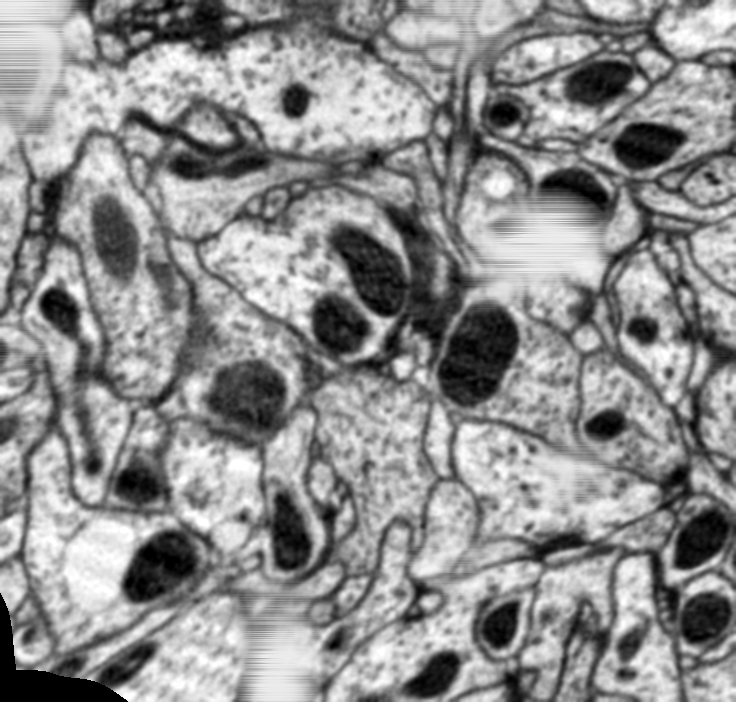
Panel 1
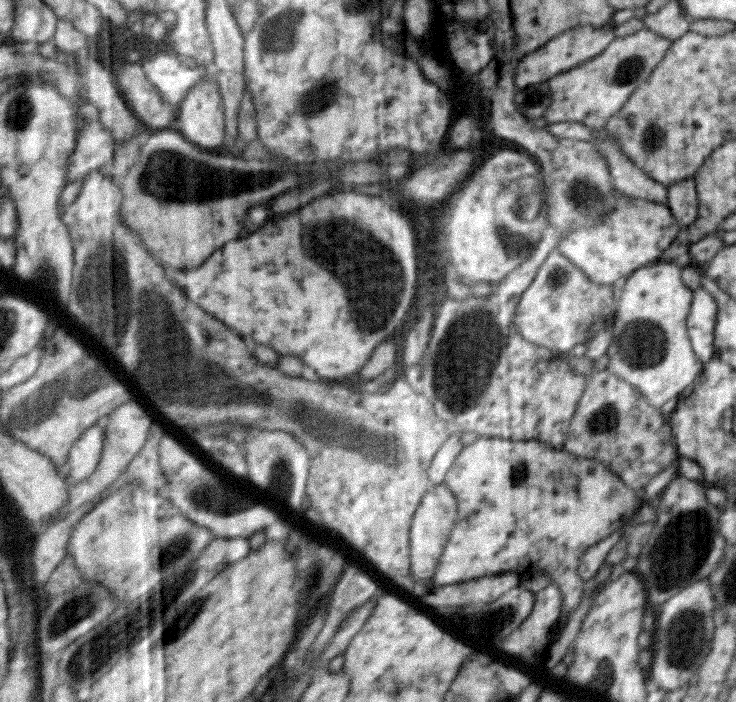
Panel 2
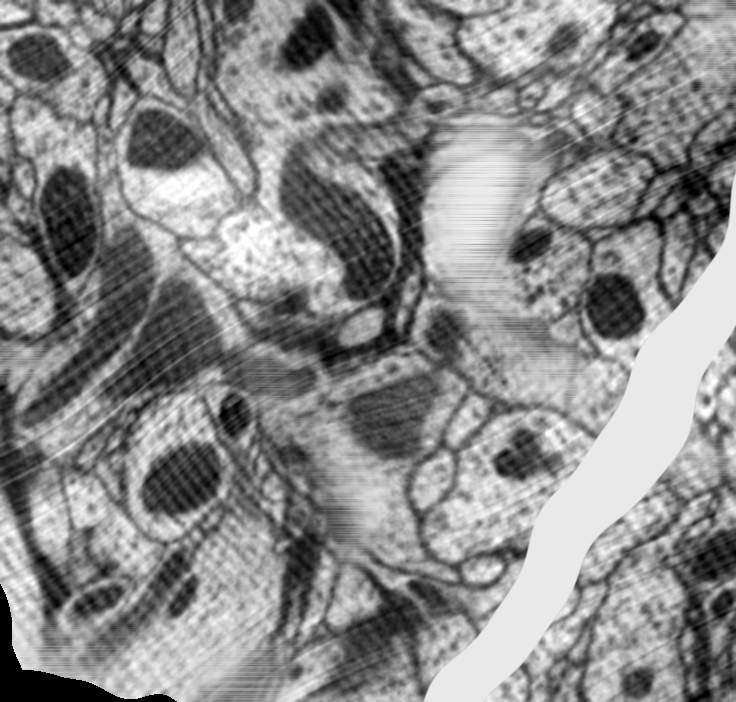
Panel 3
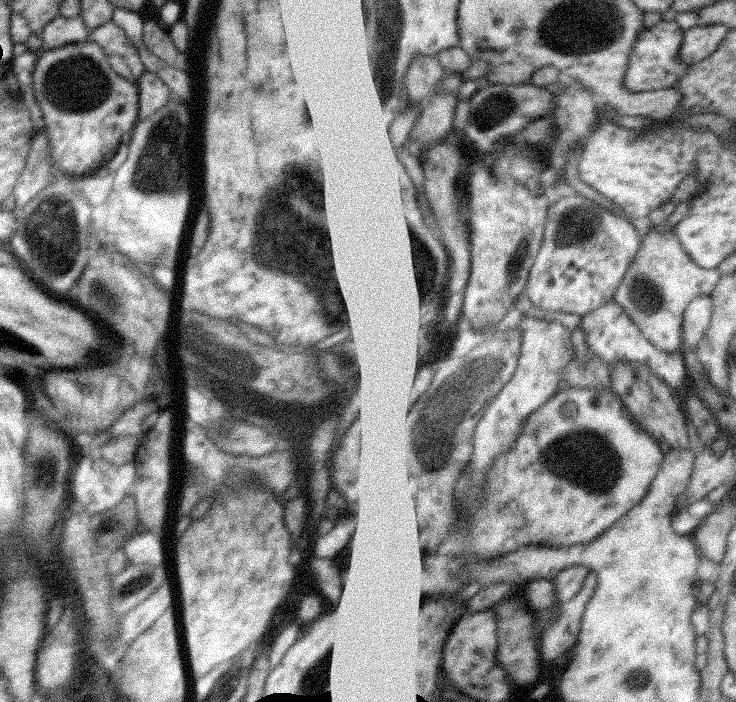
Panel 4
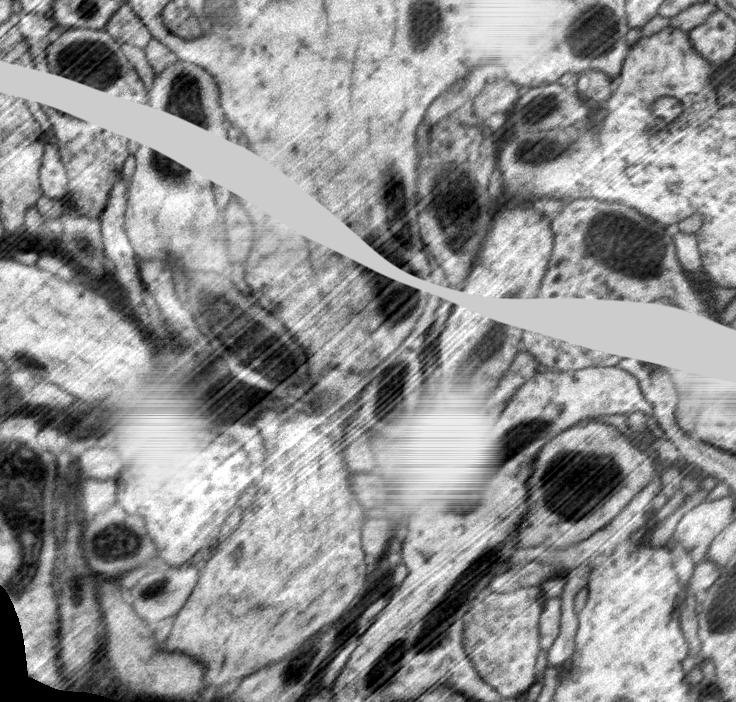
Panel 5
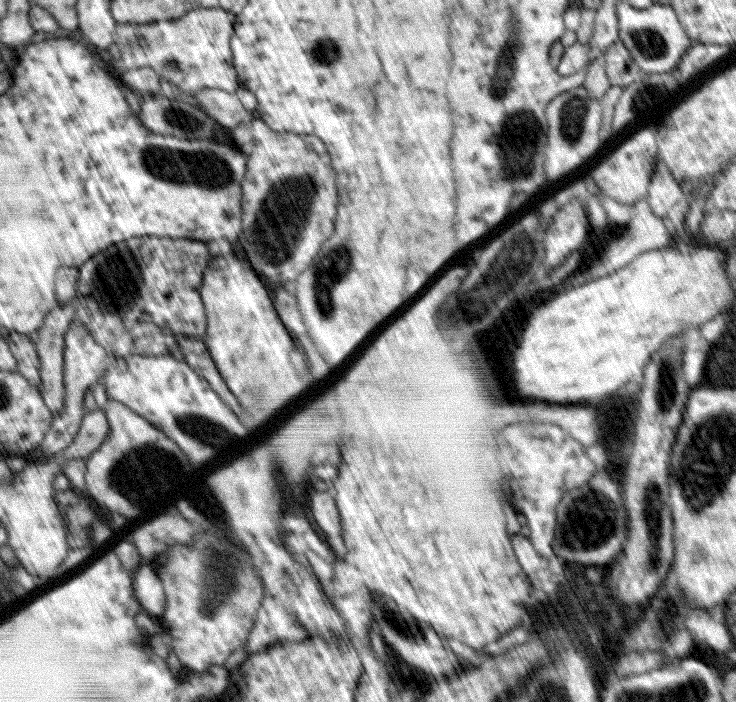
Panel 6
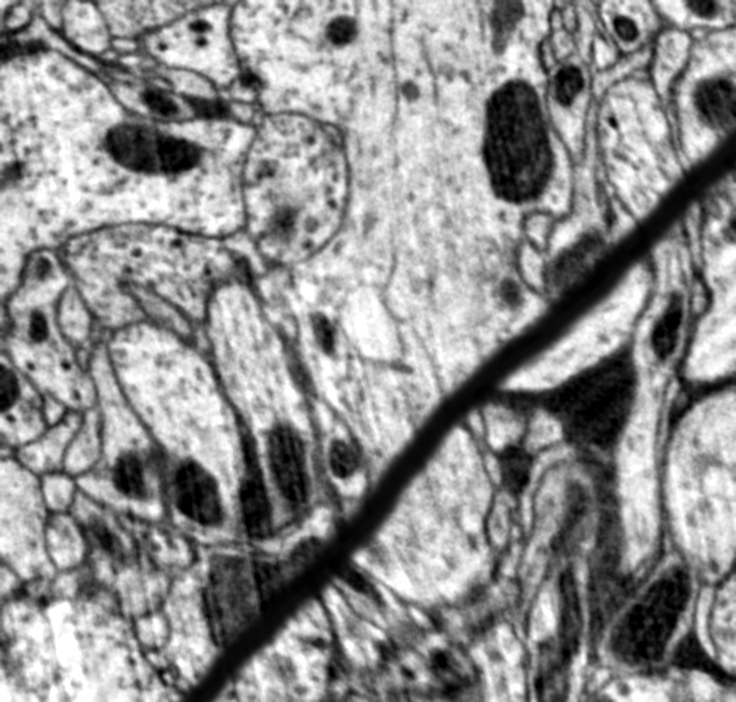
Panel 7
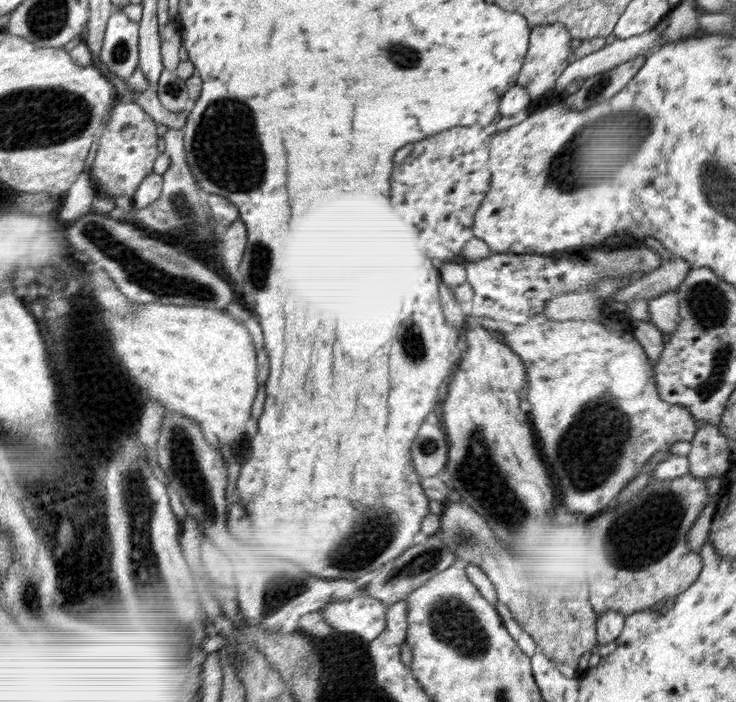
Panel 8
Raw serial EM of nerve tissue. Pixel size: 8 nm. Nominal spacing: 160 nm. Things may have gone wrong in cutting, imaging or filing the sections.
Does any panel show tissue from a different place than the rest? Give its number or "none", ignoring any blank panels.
none

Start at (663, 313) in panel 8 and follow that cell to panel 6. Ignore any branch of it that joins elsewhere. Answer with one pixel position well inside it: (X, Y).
(82, 359)

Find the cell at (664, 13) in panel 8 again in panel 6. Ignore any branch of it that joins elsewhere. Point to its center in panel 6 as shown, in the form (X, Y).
(95, 22)

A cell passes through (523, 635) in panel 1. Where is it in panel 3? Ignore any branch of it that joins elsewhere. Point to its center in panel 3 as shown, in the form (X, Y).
(429, 595)

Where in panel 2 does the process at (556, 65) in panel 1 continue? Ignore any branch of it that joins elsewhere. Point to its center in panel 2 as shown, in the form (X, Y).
(562, 53)

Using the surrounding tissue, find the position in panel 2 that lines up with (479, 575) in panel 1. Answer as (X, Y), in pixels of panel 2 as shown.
(460, 593)

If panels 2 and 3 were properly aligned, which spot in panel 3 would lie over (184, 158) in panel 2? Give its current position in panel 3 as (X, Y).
(168, 126)

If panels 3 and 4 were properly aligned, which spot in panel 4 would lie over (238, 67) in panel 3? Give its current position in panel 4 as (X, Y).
(216, 99)

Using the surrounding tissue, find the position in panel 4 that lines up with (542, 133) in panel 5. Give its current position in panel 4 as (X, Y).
(523, 125)

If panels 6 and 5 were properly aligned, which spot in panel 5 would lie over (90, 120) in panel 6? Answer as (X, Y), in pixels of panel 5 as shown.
(652, 107)

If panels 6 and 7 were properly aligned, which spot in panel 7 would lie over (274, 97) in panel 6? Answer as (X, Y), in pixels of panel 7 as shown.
(286, 84)

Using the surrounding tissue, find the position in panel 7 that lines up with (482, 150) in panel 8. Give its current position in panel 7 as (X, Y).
(257, 129)

